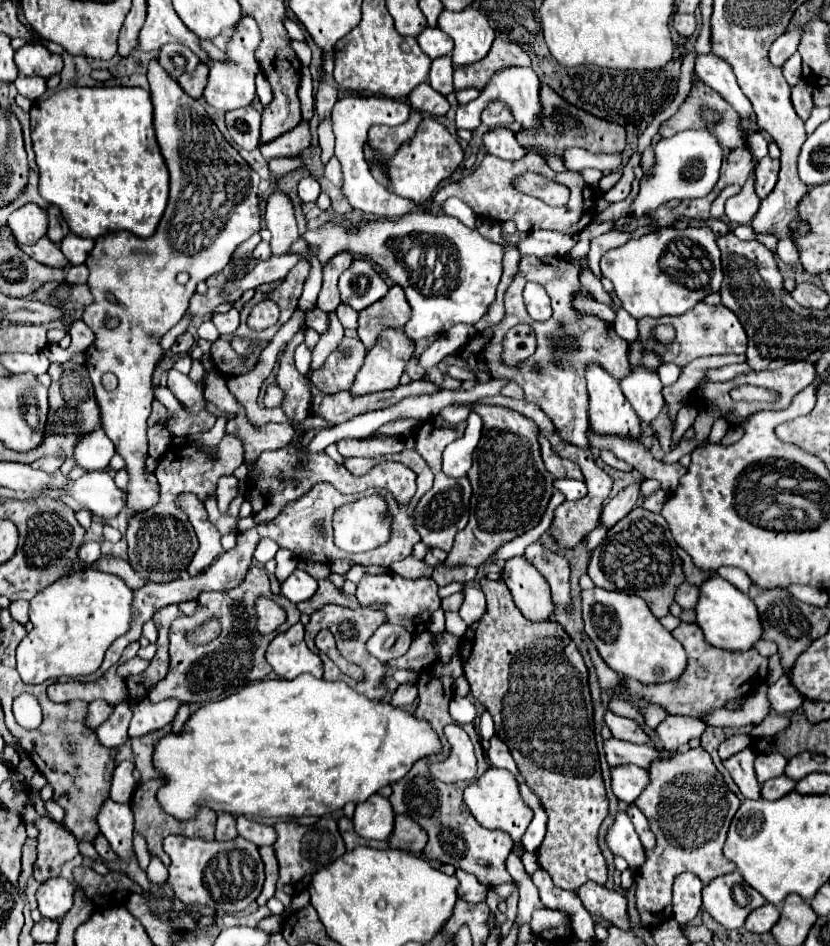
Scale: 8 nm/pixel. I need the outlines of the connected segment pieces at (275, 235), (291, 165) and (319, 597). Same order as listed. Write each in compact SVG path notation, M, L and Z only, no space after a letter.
M276 190L270 194L264 214L266 228L270 230L270 250L272 254L290 254L290 246L298 240L298 228L294 220L294 208L290 204L290 198Z
M298 158L298 160L270 160L268 168L270 168L270 174L272 174L272 184L278 186L282 176L286 176L290 170L296 170L300 166L304 166L302 158Z
M320 580L320 586L318 586L318 592L306 600L306 602L300 602L296 604L298 610L302 614L312 614L316 610L320 610L322 606L326 604L338 604L338 606L350 606L350 608L358 608L358 600L356 596L346 596L342 590L334 588L330 580Z

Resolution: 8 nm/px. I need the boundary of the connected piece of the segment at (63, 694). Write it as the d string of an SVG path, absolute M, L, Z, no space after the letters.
M116 666L106 672L104 678L96 682L66 682L66 684L52 684L48 688L48 696L54 702L70 702L70 700L84 700L84 702L94 702L94 700L104 700L104 702L124 702L126 698L126 684L124 680L116 674Z

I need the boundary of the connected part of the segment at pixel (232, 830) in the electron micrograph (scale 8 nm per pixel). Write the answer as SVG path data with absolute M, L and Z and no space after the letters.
M220 814L218 822L216 822L216 840L224 842L224 840L234 840L236 836L236 818L228 816L228 814Z

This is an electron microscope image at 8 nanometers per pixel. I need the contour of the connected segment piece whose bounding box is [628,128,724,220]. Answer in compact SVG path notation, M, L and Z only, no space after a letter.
M708 128L698 130L684 130L674 136L662 138L654 144L654 168L648 176L640 180L640 192L634 198L628 216L632 220L650 216L650 212L658 210L666 202L680 198L702 198L710 194L710 190L718 182L718 172L722 164L722 148L718 138Z

